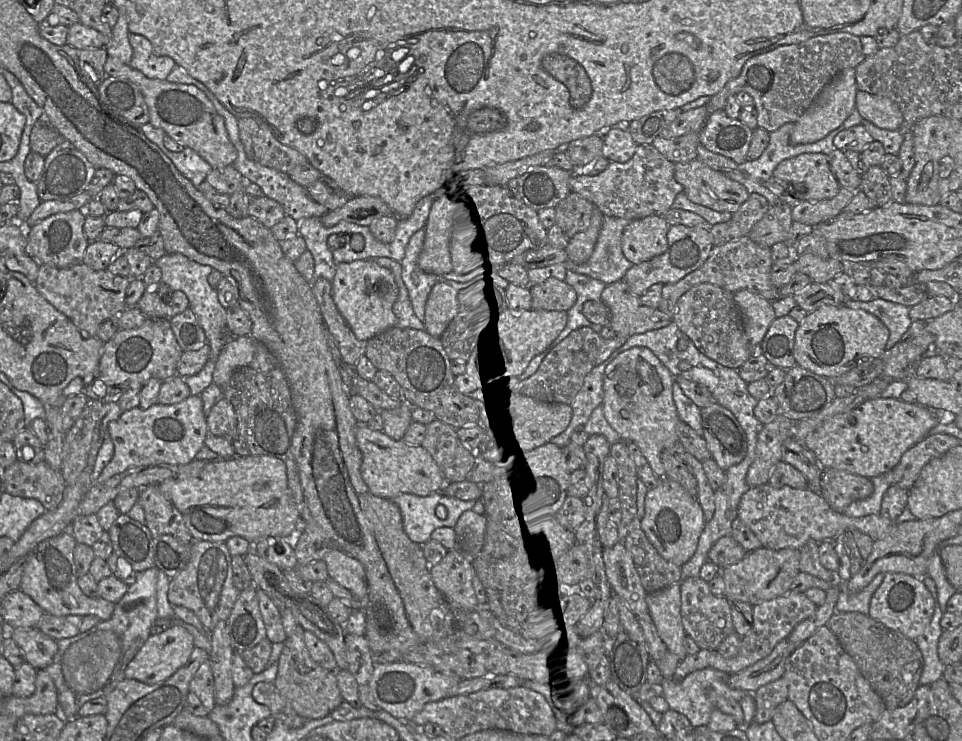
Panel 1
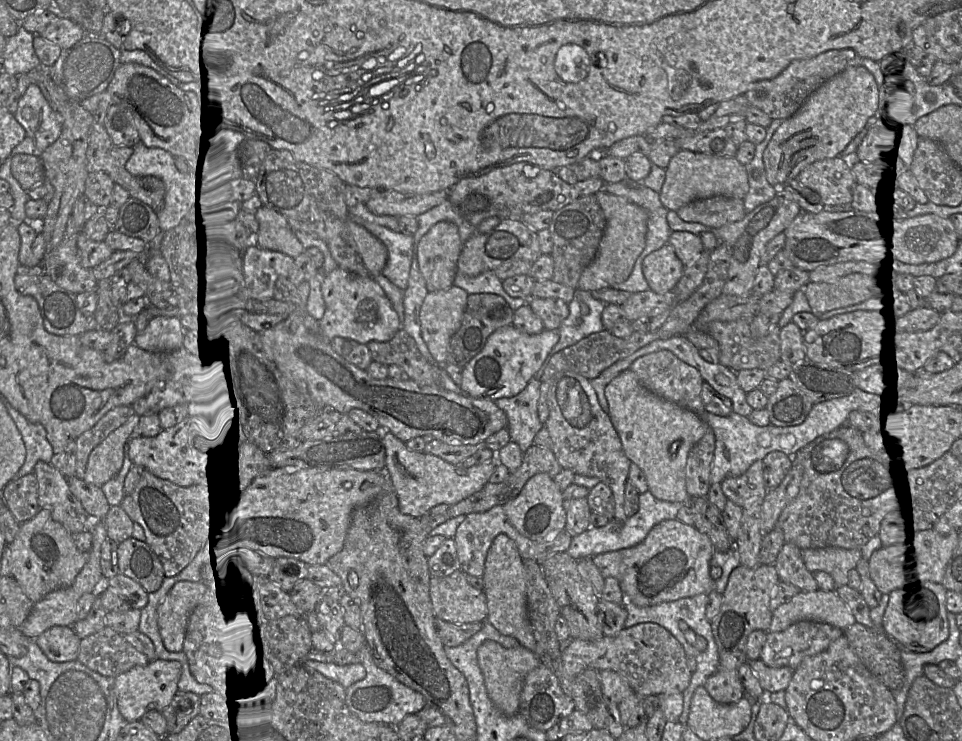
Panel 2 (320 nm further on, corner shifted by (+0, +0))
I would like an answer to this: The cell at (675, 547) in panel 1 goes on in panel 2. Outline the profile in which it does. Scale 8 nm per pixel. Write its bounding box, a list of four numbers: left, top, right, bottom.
[593,518,716,606]

